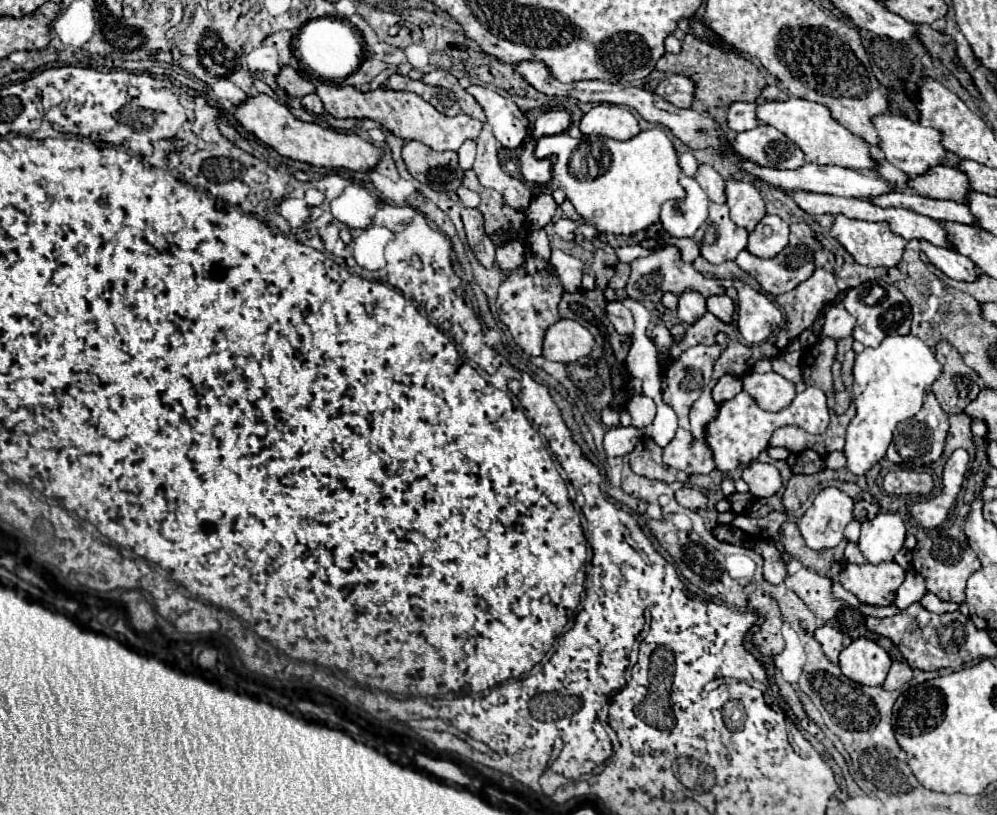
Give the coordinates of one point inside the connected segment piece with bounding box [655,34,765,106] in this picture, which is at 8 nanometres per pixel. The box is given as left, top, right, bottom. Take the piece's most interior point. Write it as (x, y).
(720, 79)

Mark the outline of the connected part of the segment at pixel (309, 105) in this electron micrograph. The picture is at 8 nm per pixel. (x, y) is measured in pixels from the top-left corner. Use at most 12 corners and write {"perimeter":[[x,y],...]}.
{"perimeter":[[309,94],[303,106],[313,114],[325,114],[317,94]]}

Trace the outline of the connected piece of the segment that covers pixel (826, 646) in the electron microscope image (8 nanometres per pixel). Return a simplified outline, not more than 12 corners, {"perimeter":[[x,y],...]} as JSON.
{"perimeter":[[821,626],[815,640],[825,656],[839,664],[839,654],[851,644],[843,632]]}

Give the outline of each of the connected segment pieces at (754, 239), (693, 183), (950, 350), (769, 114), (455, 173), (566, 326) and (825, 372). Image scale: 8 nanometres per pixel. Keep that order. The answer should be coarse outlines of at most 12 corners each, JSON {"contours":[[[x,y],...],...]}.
{"contours":[[[763,216],[747,252],[775,258],[789,244],[789,224]],[[681,176],[683,200],[661,206],[669,238],[693,236],[707,220],[709,198]],[[949,342],[935,346],[943,372],[931,392],[947,414],[979,394],[979,376]],[[803,98],[757,100],[807,162],[873,170],[871,146]],[[403,144],[409,174],[435,192],[463,182],[457,152]],[[575,320],[551,324],[543,356],[575,362],[593,350],[593,334]],[[831,338],[815,344],[801,362],[807,386],[829,398],[833,414],[831,364],[837,344]]]}

